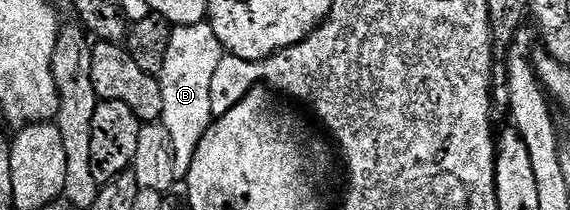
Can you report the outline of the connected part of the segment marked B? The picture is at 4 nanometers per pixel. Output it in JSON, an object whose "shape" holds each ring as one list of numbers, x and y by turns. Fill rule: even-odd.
{"shape":[[208,22,174,26,171,30,169,52,159,76,164,98,160,122,169,131,170,140,173,142,173,177,177,183,187,179,197,145,214,122,209,98,210,82,213,81,213,74,216,73,224,54,223,46]]}

